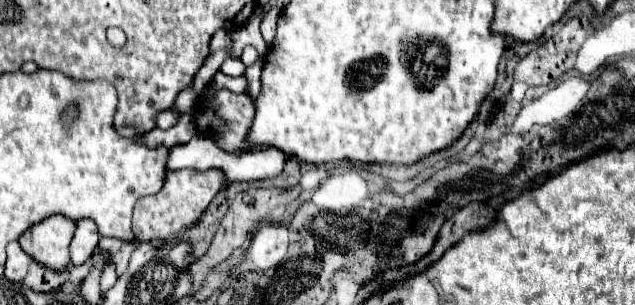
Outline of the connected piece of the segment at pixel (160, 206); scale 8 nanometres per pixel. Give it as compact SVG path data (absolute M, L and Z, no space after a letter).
M193 169L167 171L163 189L135 203L133 231L137 235L137 243L143 243L143 241L157 243L157 241L175 239L185 227L191 227L201 219L203 211L209 207L209 203L221 189L223 189L223 181L221 181L221 173L217 171L207 171L207 173L195 173Z

